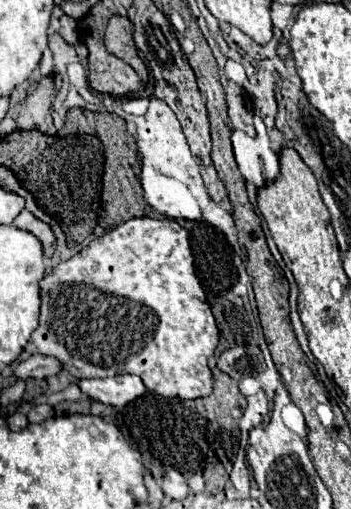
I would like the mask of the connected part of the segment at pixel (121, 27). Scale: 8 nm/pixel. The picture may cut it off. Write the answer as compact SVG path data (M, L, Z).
M113 16L109 20L109 26L105 30L105 46L111 54L115 54L117 58L121 58L129 66L133 66L133 70L141 78L147 78L147 68L137 54L137 46L133 40L133 24L129 18Z

